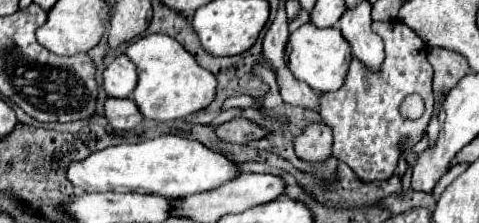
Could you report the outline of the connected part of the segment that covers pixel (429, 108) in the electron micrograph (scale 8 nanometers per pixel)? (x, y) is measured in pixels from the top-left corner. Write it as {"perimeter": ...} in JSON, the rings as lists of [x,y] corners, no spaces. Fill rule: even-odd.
{"perimeter":[[[399,20],[373,22],[373,32],[379,34],[385,42],[385,62],[383,62],[381,70],[371,72],[371,70],[363,68],[363,64],[357,58],[353,58],[343,88],[339,88],[337,92],[319,94],[321,118],[331,128],[333,140],[335,140],[333,142],[333,156],[337,160],[345,162],[357,174],[357,178],[365,184],[375,182],[375,180],[387,180],[395,172],[397,160],[399,160],[399,142],[403,138],[407,138],[409,144],[415,144],[421,138],[421,132],[427,128],[431,112],[433,112],[433,90],[431,90],[433,68],[427,60],[427,44],[423,44],[423,40],[419,40],[419,36],[415,36],[415,32],[411,32],[411,28],[407,28]],[[413,92],[421,94],[425,100],[425,114],[419,120],[407,120],[399,112],[403,98],[413,94]]]}

